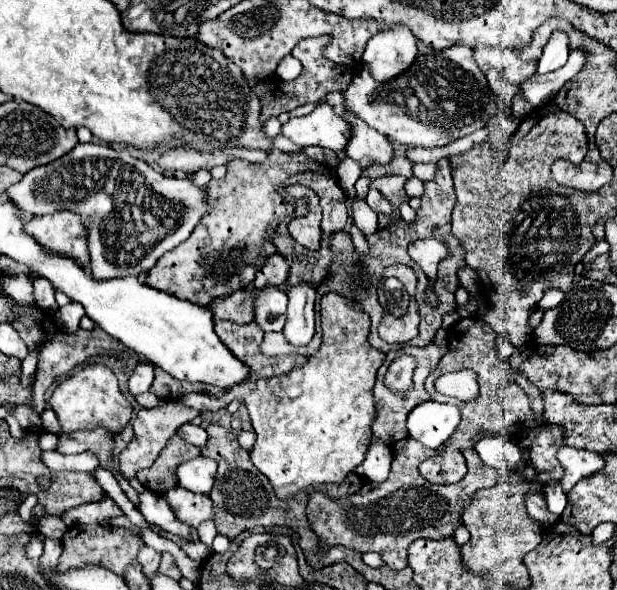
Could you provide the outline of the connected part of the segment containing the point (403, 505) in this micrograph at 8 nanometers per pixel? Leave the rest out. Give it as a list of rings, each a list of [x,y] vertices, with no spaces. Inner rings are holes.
[[[405,438],[399,440],[393,448],[393,470],[389,474],[389,478],[383,484],[371,484],[367,482],[359,492],[343,496],[339,500],[333,500],[329,496],[325,496],[323,492],[313,492],[309,494],[309,504],[307,504],[307,520],[311,524],[311,530],[319,536],[319,548],[331,548],[331,546],[345,546],[351,550],[359,550],[359,552],[377,552],[381,554],[383,562],[393,568],[393,570],[401,570],[407,566],[407,548],[413,540],[417,538],[447,538],[453,536],[453,528],[457,528],[461,524],[461,512],[467,506],[467,500],[471,500],[471,496],[479,490],[479,488],[487,488],[487,486],[495,486],[501,478],[499,472],[495,472],[493,468],[487,468],[477,452],[473,448],[463,450],[465,462],[467,462],[467,474],[459,484],[431,484],[427,482],[421,474],[419,474],[419,464],[429,458],[431,454],[435,454],[433,450],[425,448],[423,444],[419,444],[413,438]]]

